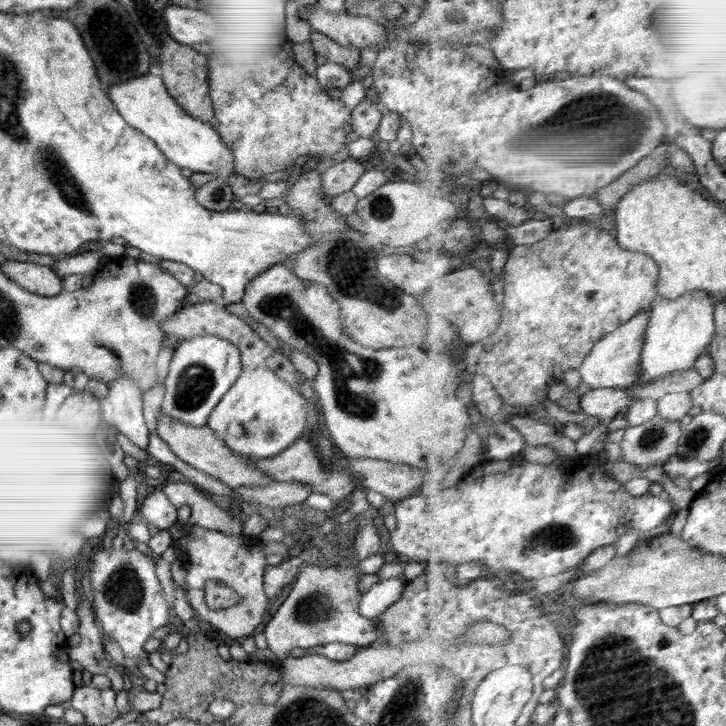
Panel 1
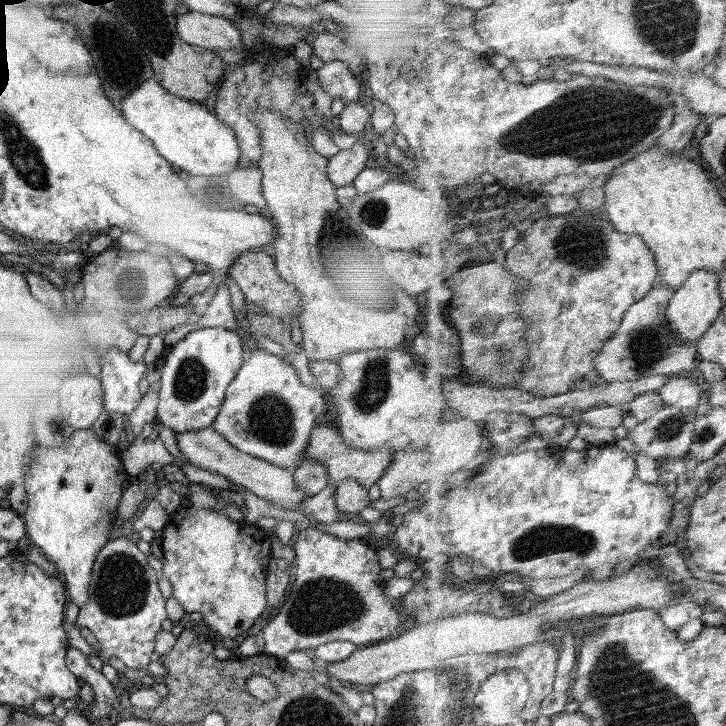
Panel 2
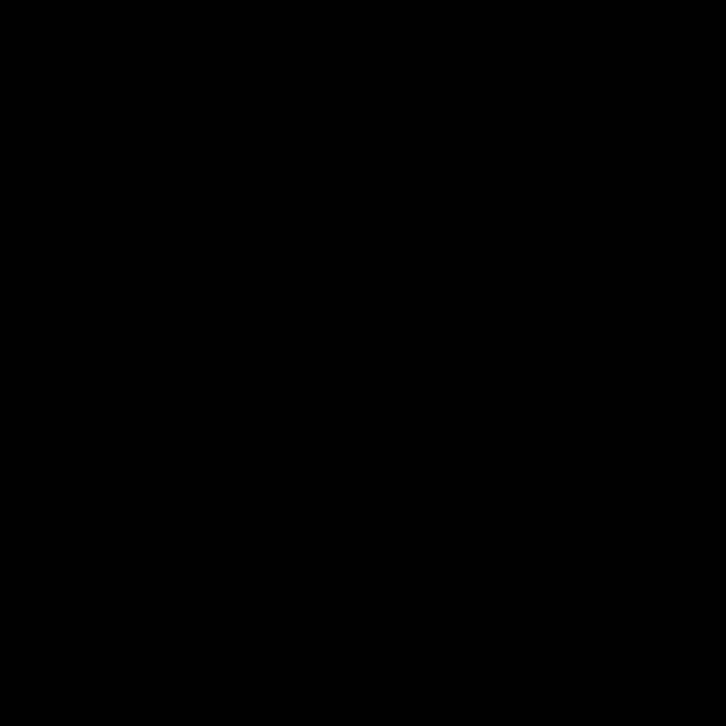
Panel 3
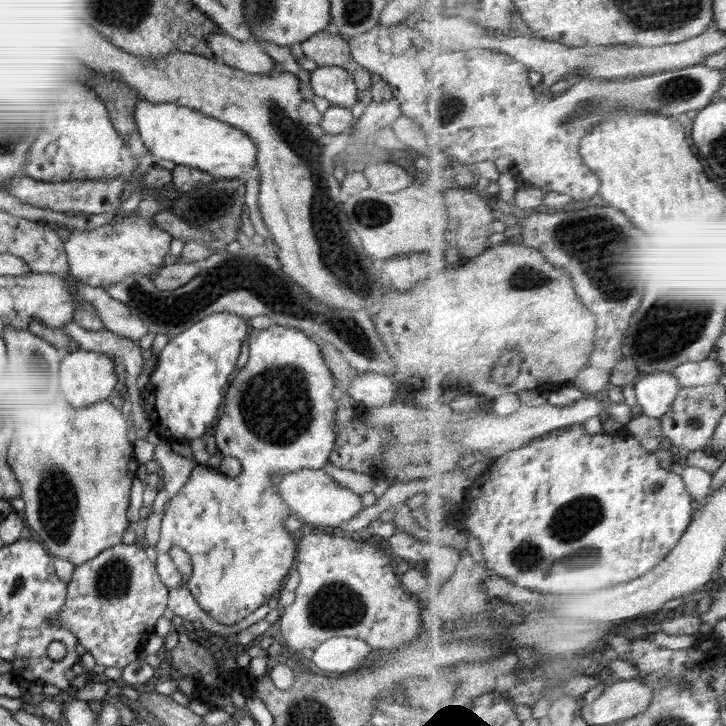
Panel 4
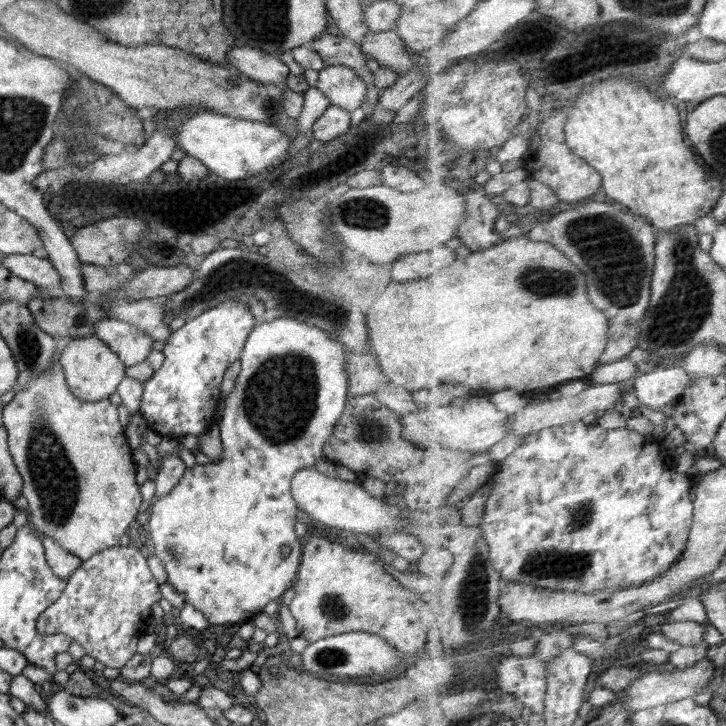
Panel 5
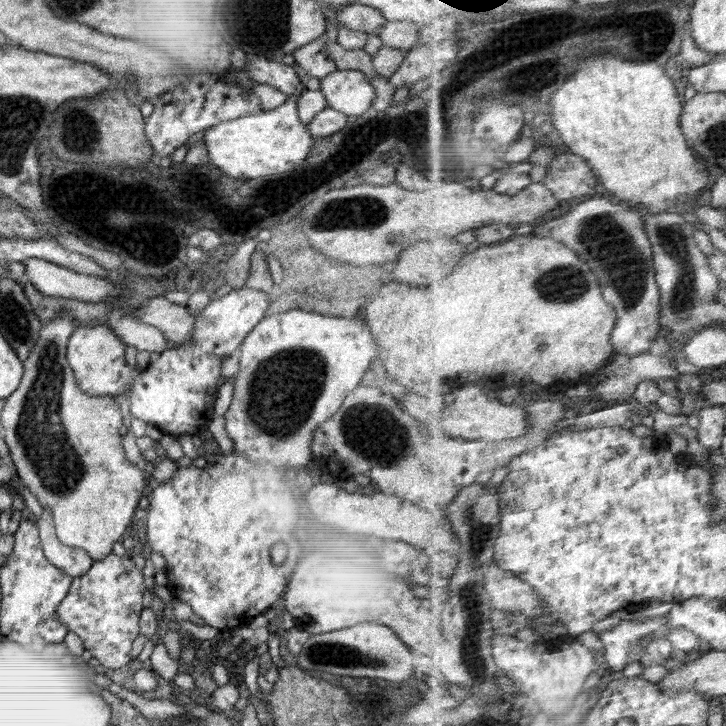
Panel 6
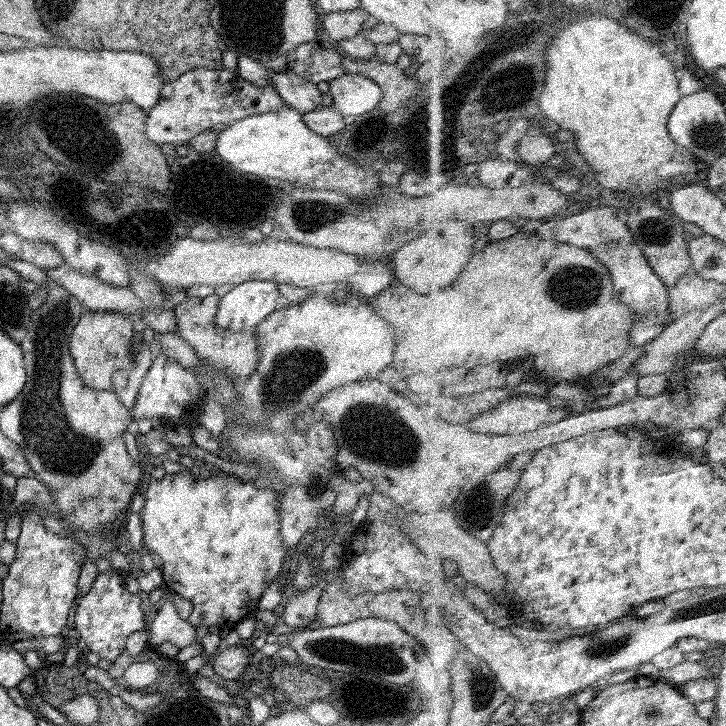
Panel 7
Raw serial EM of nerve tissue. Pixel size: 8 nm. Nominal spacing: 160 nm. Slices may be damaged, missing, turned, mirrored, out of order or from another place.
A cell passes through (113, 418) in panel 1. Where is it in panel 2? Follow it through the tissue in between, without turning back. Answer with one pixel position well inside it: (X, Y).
(121, 377)

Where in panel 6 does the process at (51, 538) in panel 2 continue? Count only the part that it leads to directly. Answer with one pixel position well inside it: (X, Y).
(67, 446)

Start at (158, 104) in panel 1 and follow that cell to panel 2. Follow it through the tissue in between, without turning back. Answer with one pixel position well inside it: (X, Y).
(188, 135)

